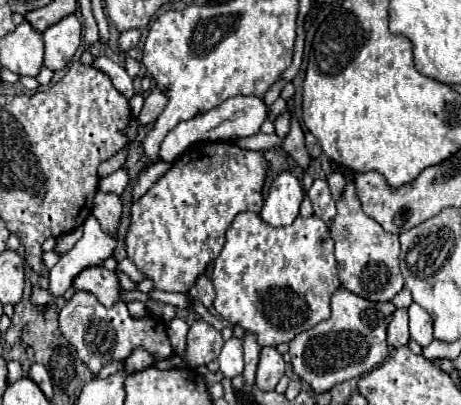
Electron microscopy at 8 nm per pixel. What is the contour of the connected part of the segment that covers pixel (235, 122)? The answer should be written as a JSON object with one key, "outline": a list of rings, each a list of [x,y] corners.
{"outline":[[[231,97],[217,109],[211,109],[203,115],[197,115],[189,121],[181,121],[173,131],[167,133],[167,137],[161,143],[159,157],[163,161],[173,163],[183,151],[187,151],[193,143],[197,141],[217,141],[217,139],[231,139],[231,137],[251,137],[259,133],[261,123],[267,119],[267,109],[265,103],[257,97]]]}

